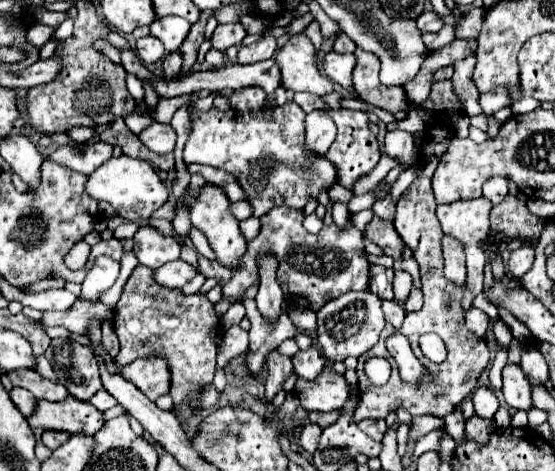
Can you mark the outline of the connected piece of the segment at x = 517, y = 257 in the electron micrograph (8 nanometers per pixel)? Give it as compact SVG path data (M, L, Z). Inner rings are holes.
M524 243L522 247L510 253L508 275L514 279L520 279L532 267L532 261L534 261L534 247L530 243Z

